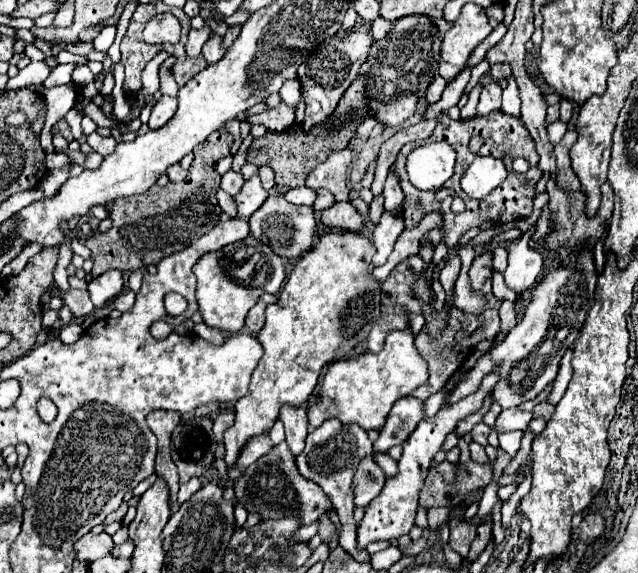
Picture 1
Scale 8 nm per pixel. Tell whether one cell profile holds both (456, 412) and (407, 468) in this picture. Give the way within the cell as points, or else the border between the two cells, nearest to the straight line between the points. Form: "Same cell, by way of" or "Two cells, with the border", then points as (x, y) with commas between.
Same cell, by way of (428, 445)

